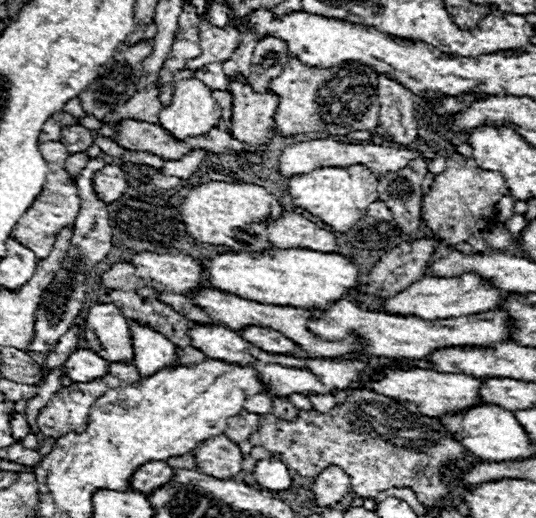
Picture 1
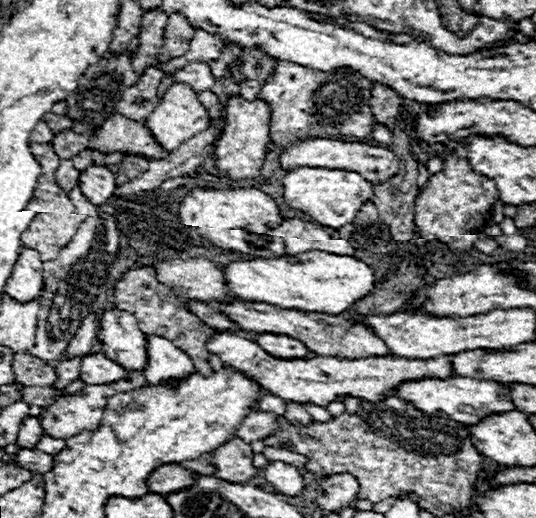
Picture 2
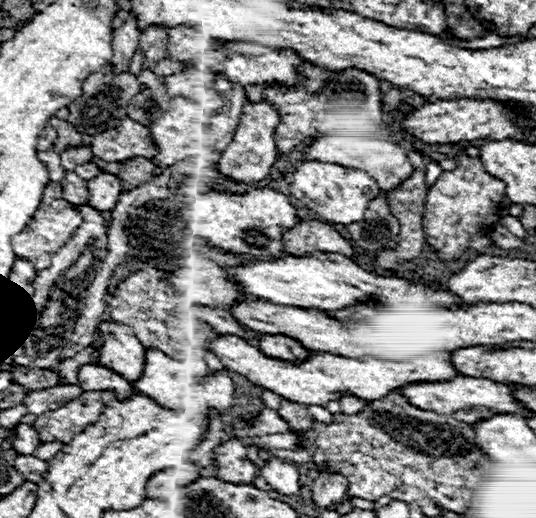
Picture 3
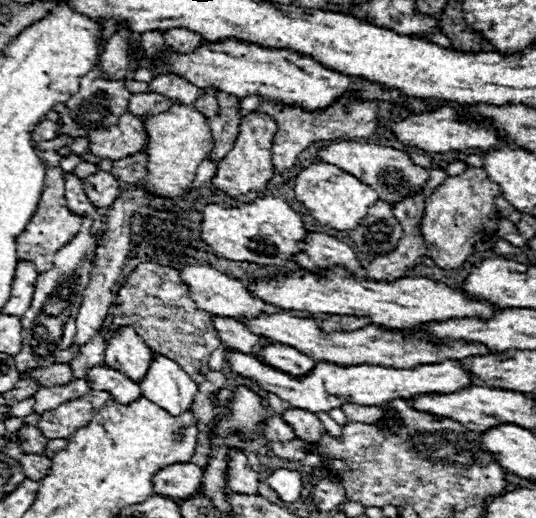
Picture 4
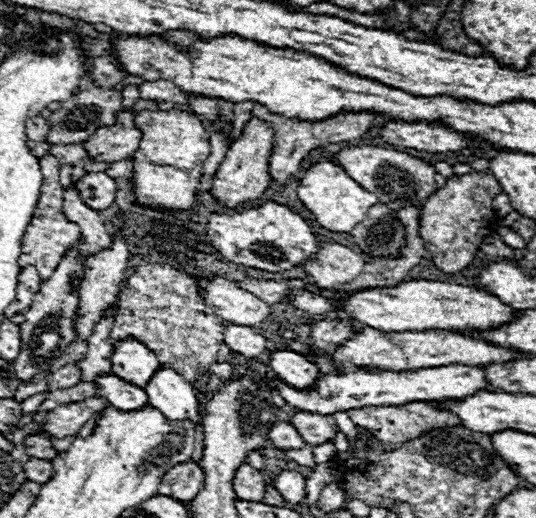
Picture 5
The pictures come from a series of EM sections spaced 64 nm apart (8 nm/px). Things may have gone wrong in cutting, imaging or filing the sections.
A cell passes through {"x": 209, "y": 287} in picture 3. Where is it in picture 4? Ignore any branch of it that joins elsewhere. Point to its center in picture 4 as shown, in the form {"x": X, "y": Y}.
{"x": 215, "y": 292}

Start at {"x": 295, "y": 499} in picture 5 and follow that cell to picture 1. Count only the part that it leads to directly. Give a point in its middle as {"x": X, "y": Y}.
{"x": 273, "y": 474}

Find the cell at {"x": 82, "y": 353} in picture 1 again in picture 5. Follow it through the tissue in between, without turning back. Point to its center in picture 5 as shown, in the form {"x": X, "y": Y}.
{"x": 120, "y": 393}

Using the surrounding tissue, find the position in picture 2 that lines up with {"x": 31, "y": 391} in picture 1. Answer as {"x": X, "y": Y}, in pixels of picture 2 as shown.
{"x": 39, "y": 391}

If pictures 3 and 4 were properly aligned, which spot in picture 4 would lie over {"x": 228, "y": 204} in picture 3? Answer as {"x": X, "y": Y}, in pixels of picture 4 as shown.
{"x": 228, "y": 208}

